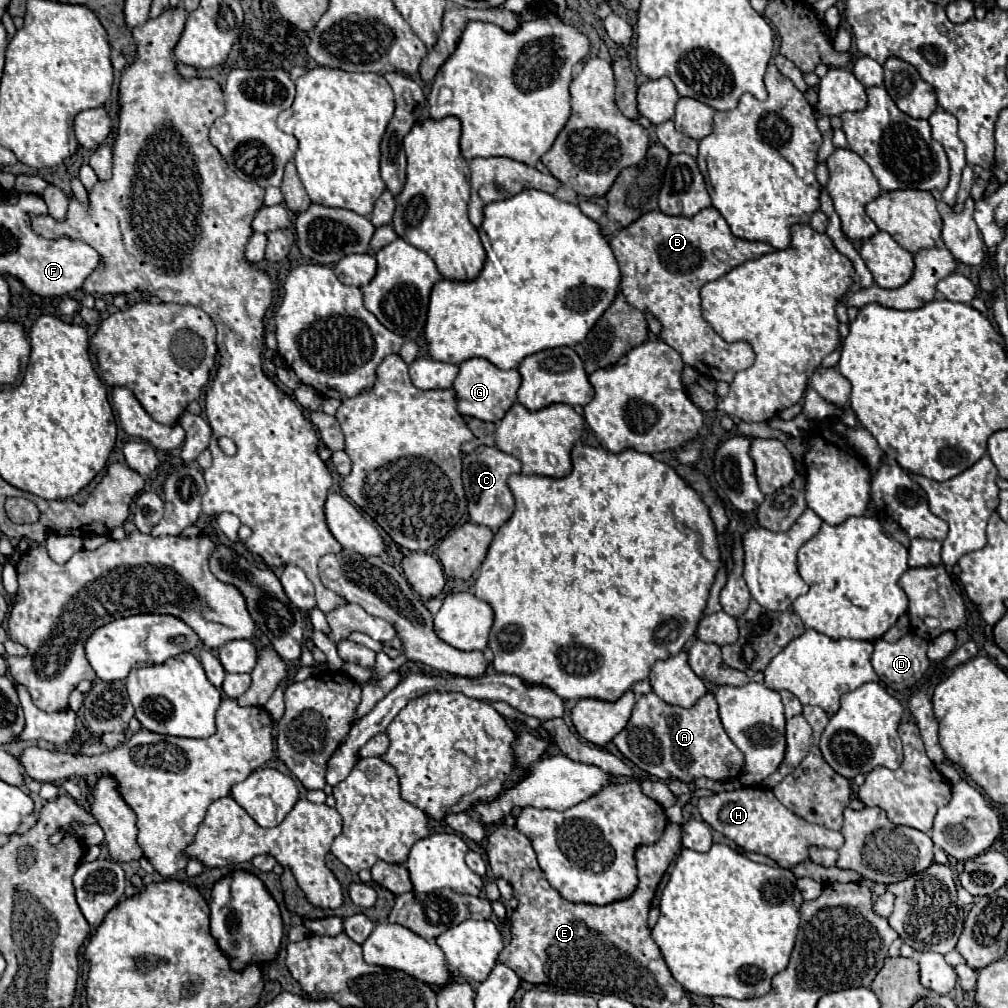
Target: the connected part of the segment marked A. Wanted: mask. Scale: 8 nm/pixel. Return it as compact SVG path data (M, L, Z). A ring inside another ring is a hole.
M711 690L705 696L701 696L695 702L695 706L691 706L691 708L671 706L671 704L663 702L655 692L643 694L635 702L635 708L633 708L633 714L631 714L627 726L613 738L613 744L635 766L649 772L651 776L657 776L659 780L677 778L683 782L693 782L701 776L713 778L713 780L729 780L729 778L737 778L741 774L741 768L743 768L743 754L725 734L723 724L719 720L719 712L717 712L717 700L715 700L715 694Z

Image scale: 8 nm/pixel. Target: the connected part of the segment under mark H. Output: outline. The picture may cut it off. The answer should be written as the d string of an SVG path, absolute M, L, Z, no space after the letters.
M763 786L739 788L733 792L715 792L713 796L699 798L697 810L713 830L721 832L739 848L747 852L765 854L777 860L783 868L791 868L799 862L809 860L807 856L809 846L827 846L837 850L843 844L841 832L805 822L803 818L795 816L791 810L781 806L781 802L773 796L773 792Z

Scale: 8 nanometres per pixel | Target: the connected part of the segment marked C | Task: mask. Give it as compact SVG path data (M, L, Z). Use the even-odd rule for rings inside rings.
M479 446L471 454L463 456L463 486L467 492L471 522L489 526L493 532L497 532L511 518L513 494L507 486L507 478L517 472L521 472L519 458L501 452L495 446Z

